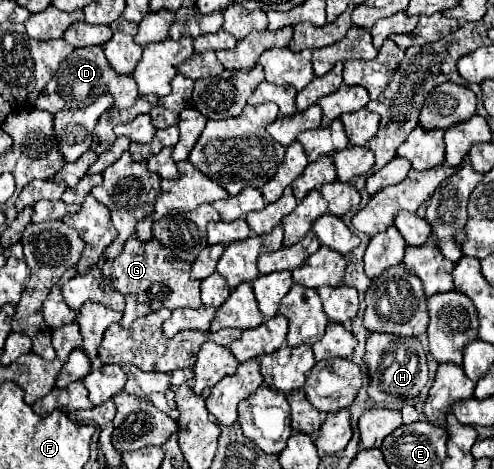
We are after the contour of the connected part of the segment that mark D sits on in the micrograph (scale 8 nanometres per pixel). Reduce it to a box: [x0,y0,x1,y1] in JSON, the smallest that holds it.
[36,46,138,114]

